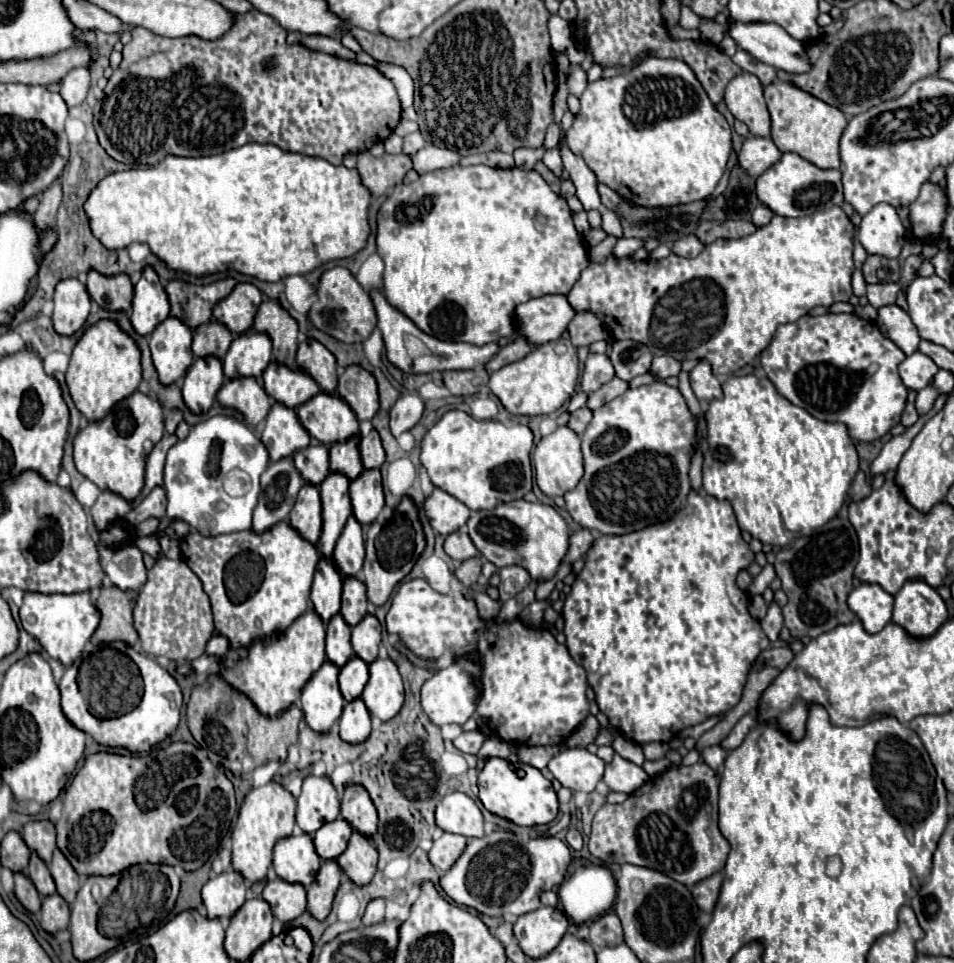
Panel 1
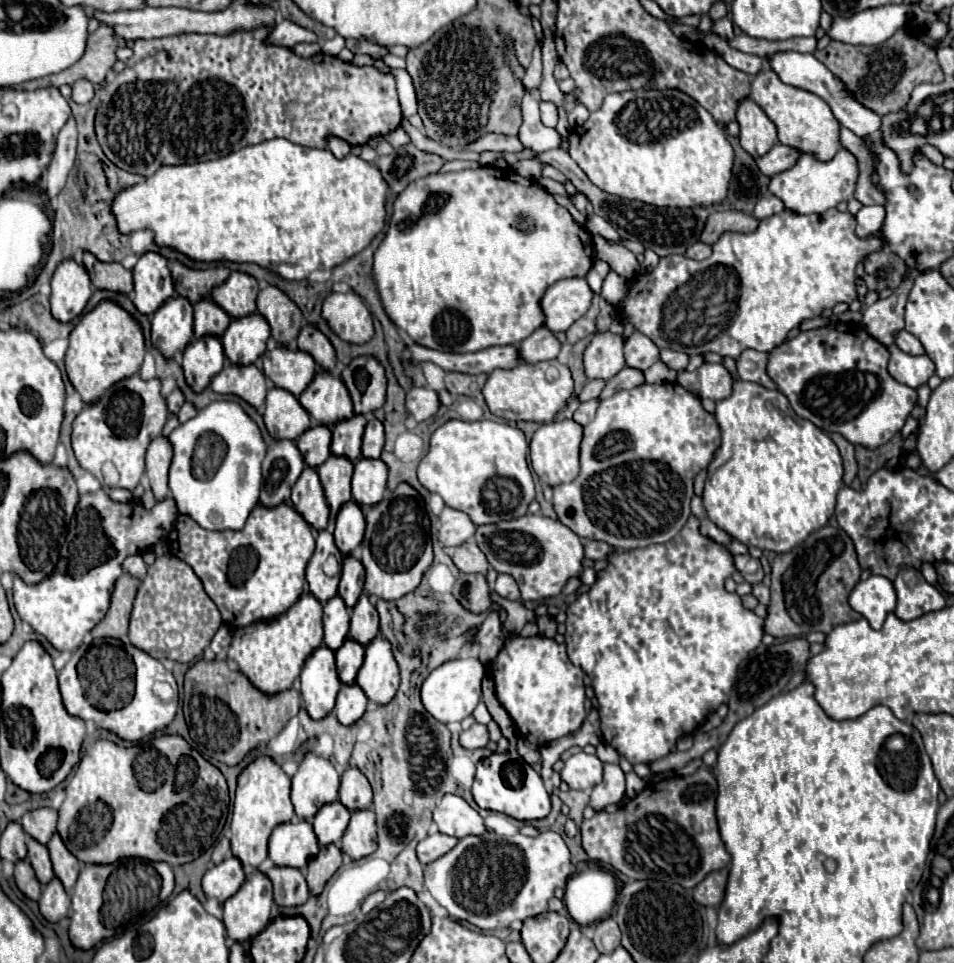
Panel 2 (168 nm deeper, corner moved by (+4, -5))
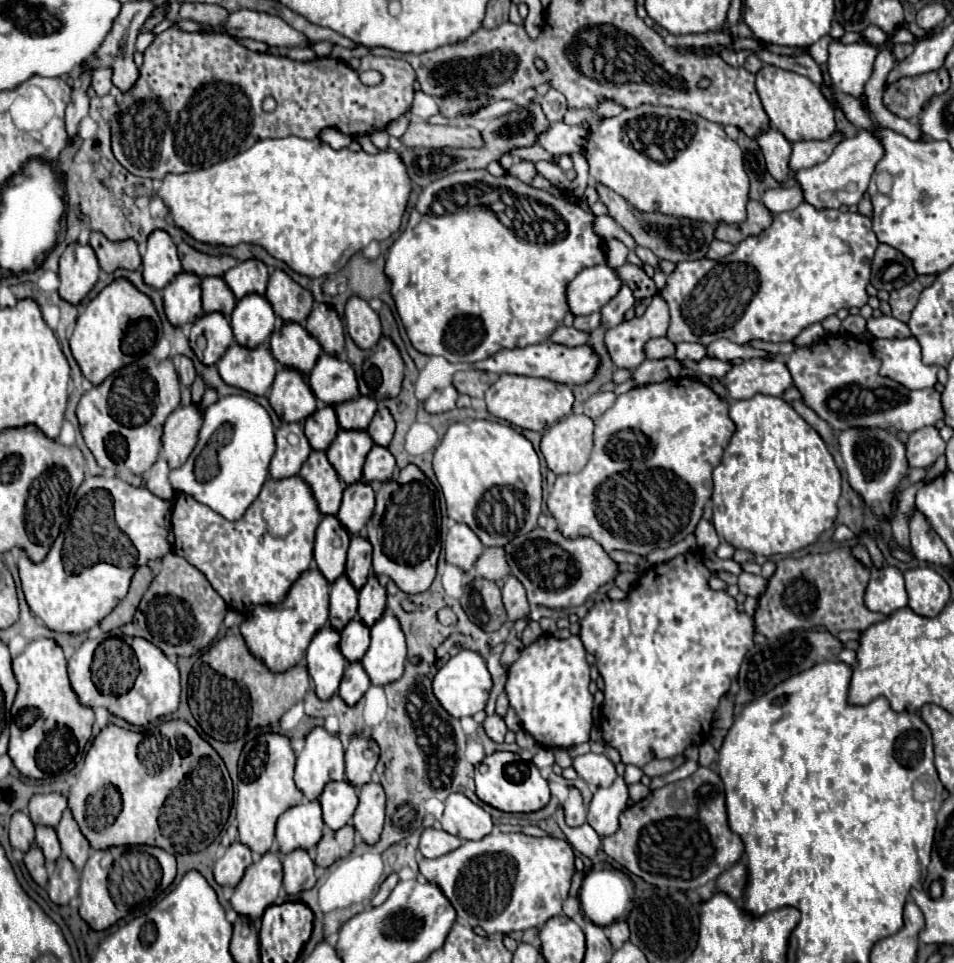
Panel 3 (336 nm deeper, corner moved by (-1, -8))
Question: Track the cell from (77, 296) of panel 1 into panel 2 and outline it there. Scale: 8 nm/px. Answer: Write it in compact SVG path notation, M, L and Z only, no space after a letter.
M62 260L52 276L52 314L60 322L70 322L82 314L88 298L92 296L92 284L84 264L74 260Z

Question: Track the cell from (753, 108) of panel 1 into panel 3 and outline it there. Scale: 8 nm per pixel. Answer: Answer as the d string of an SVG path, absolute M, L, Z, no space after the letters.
M767 129L767 131L759 133L755 139L757 139L757 145L761 147L761 153L765 157L767 171L779 183L783 183L789 175L787 161L789 161L789 155L791 155L791 143L777 129Z

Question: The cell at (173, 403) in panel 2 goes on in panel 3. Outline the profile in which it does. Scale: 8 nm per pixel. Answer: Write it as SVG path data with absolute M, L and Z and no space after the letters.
M179 357L179 381L183 387L191 387L195 381L195 367L189 357Z

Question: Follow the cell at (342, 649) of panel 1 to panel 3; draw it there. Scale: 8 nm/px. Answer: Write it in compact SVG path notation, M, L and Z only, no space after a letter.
M343 575L329 585L329 627L343 631L343 627L357 617L357 591Z

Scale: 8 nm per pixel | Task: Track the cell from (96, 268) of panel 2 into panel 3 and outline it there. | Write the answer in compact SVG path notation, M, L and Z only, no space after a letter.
M91 233L89 245L95 249L99 265L105 273L113 273L115 269L137 271L141 265L141 255L137 251L135 241L107 241L101 233Z

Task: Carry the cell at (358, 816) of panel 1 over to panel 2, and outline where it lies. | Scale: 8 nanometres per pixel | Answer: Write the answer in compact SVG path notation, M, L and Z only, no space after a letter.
M348 766L342 772L338 800L352 812L362 808L362 806L370 806L370 802L372 802L372 788L370 788L366 776L358 768Z

